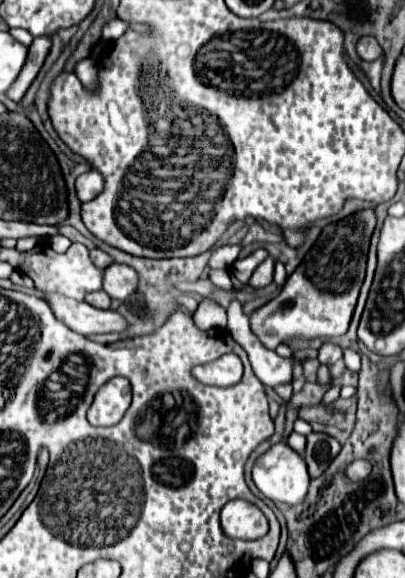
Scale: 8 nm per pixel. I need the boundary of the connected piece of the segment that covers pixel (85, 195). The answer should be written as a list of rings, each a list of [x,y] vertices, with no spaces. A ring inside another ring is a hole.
[[[91,168],[89,172],[81,174],[77,180],[75,180],[75,192],[77,192],[77,198],[79,202],[89,202],[93,200],[99,192],[103,190],[103,176]]]

